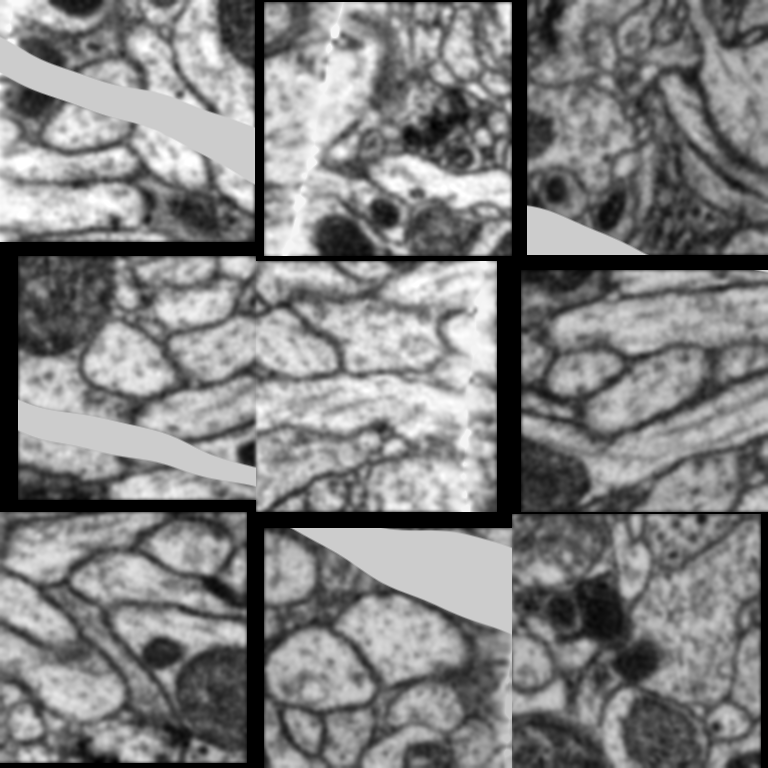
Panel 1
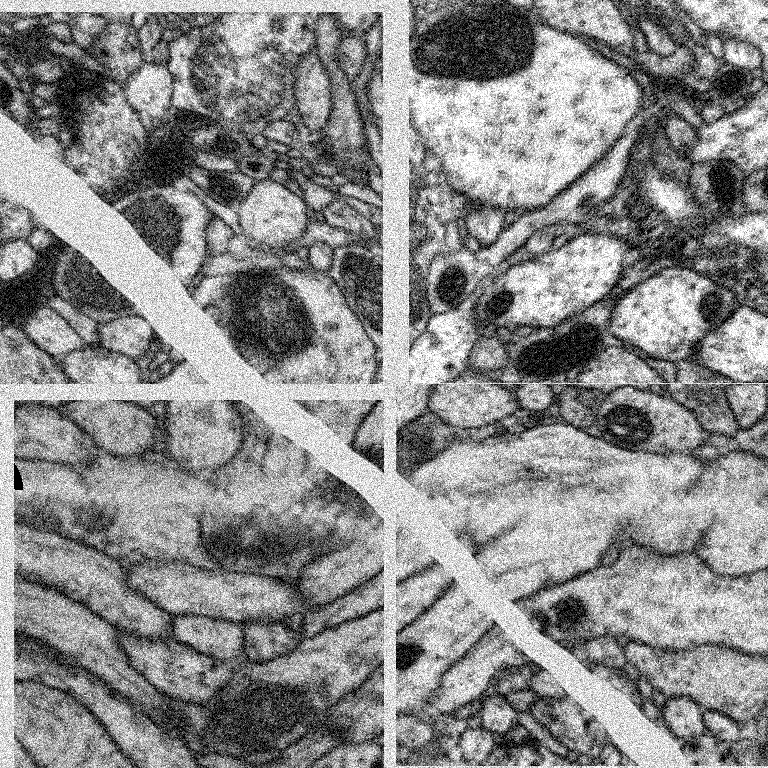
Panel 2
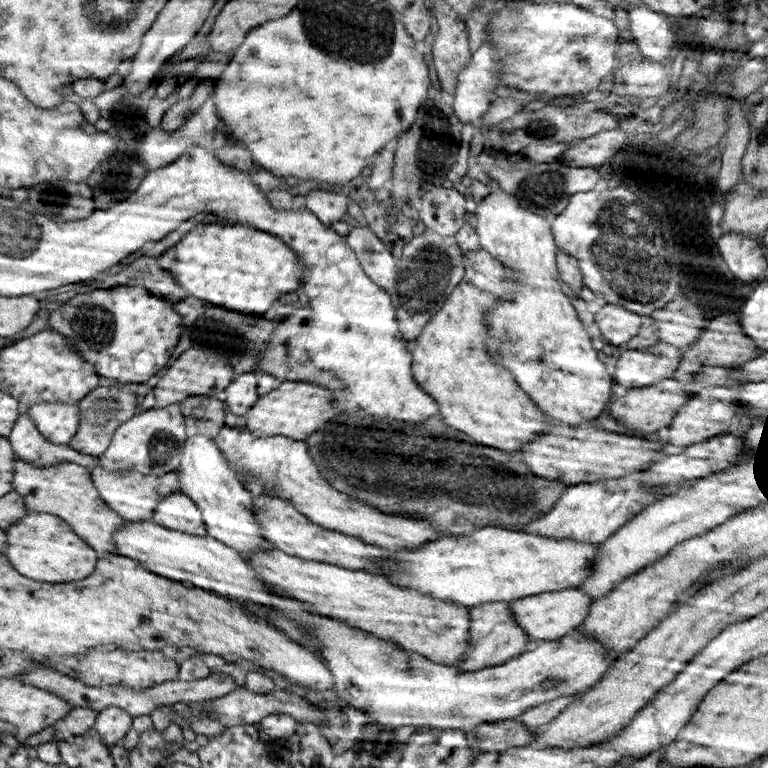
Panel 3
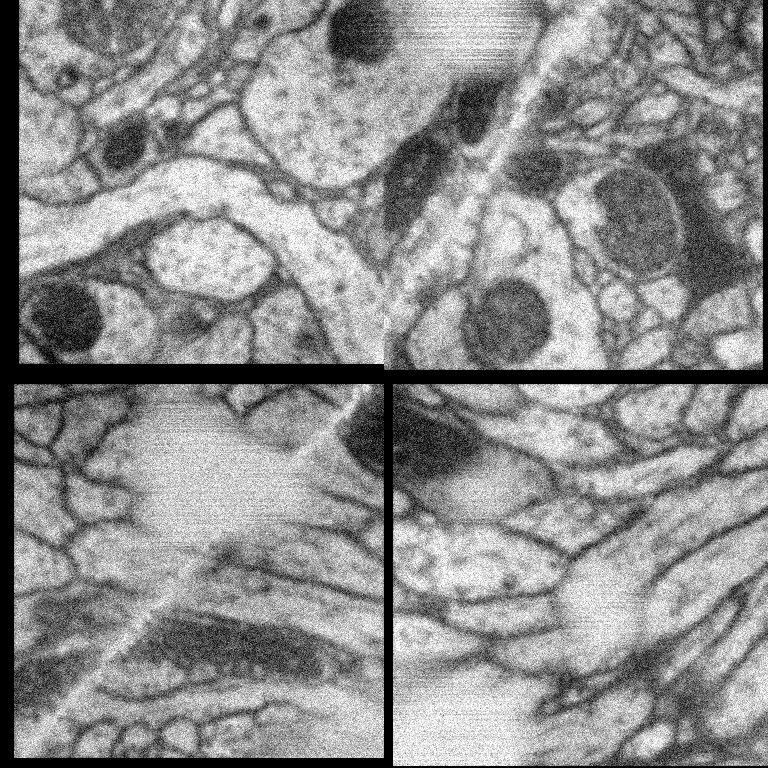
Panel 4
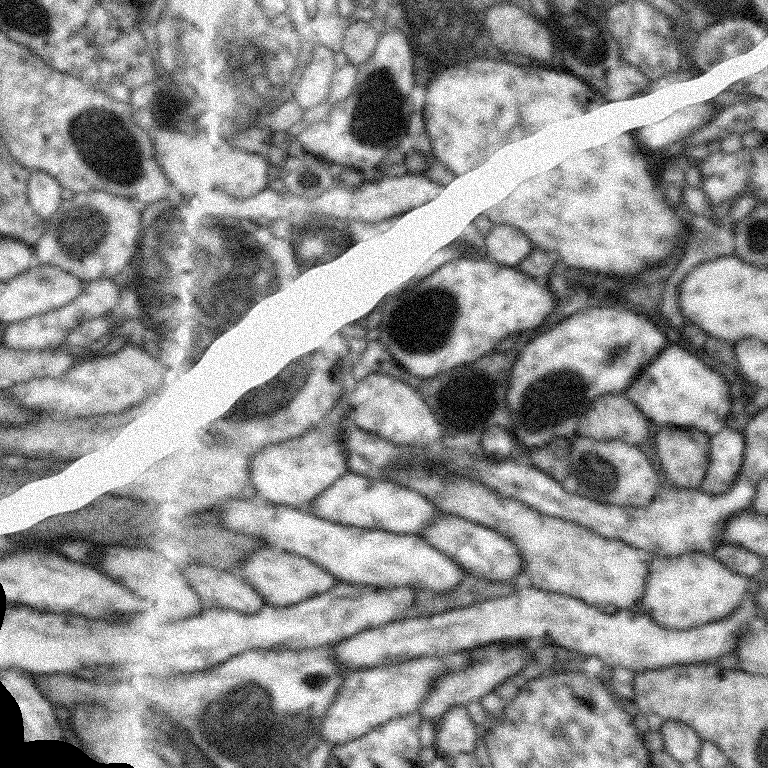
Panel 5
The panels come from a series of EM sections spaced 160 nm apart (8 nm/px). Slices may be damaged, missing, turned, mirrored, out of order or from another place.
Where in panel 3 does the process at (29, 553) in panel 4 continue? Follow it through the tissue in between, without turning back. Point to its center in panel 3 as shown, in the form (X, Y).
(45, 547)

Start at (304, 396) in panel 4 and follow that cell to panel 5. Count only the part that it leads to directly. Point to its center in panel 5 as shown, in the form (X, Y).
(379, 404)

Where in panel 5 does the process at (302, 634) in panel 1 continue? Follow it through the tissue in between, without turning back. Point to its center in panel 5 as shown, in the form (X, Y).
(675, 389)

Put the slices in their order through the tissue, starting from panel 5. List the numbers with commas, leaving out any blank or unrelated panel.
5, 1, 2, 3, 4

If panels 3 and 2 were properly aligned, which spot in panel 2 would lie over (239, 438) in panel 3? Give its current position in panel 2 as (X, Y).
(541, 425)

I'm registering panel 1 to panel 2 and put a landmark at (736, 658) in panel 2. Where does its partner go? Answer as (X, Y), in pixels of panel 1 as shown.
(274, 445)

